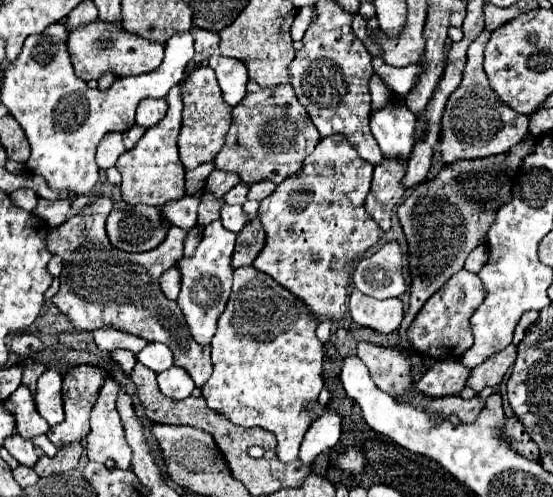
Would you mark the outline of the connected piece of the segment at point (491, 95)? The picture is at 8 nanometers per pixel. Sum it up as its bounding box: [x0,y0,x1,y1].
[442,31,530,163]

